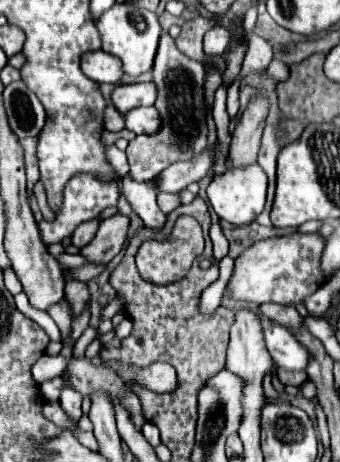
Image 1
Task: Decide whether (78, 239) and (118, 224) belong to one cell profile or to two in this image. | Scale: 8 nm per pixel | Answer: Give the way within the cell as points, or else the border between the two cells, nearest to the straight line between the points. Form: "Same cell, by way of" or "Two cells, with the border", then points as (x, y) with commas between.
Two cells, with the border (81, 249), (83, 247), (86, 247), (95, 238), (95, 235), (97, 234), (98, 228), (100, 227), (102, 220)

